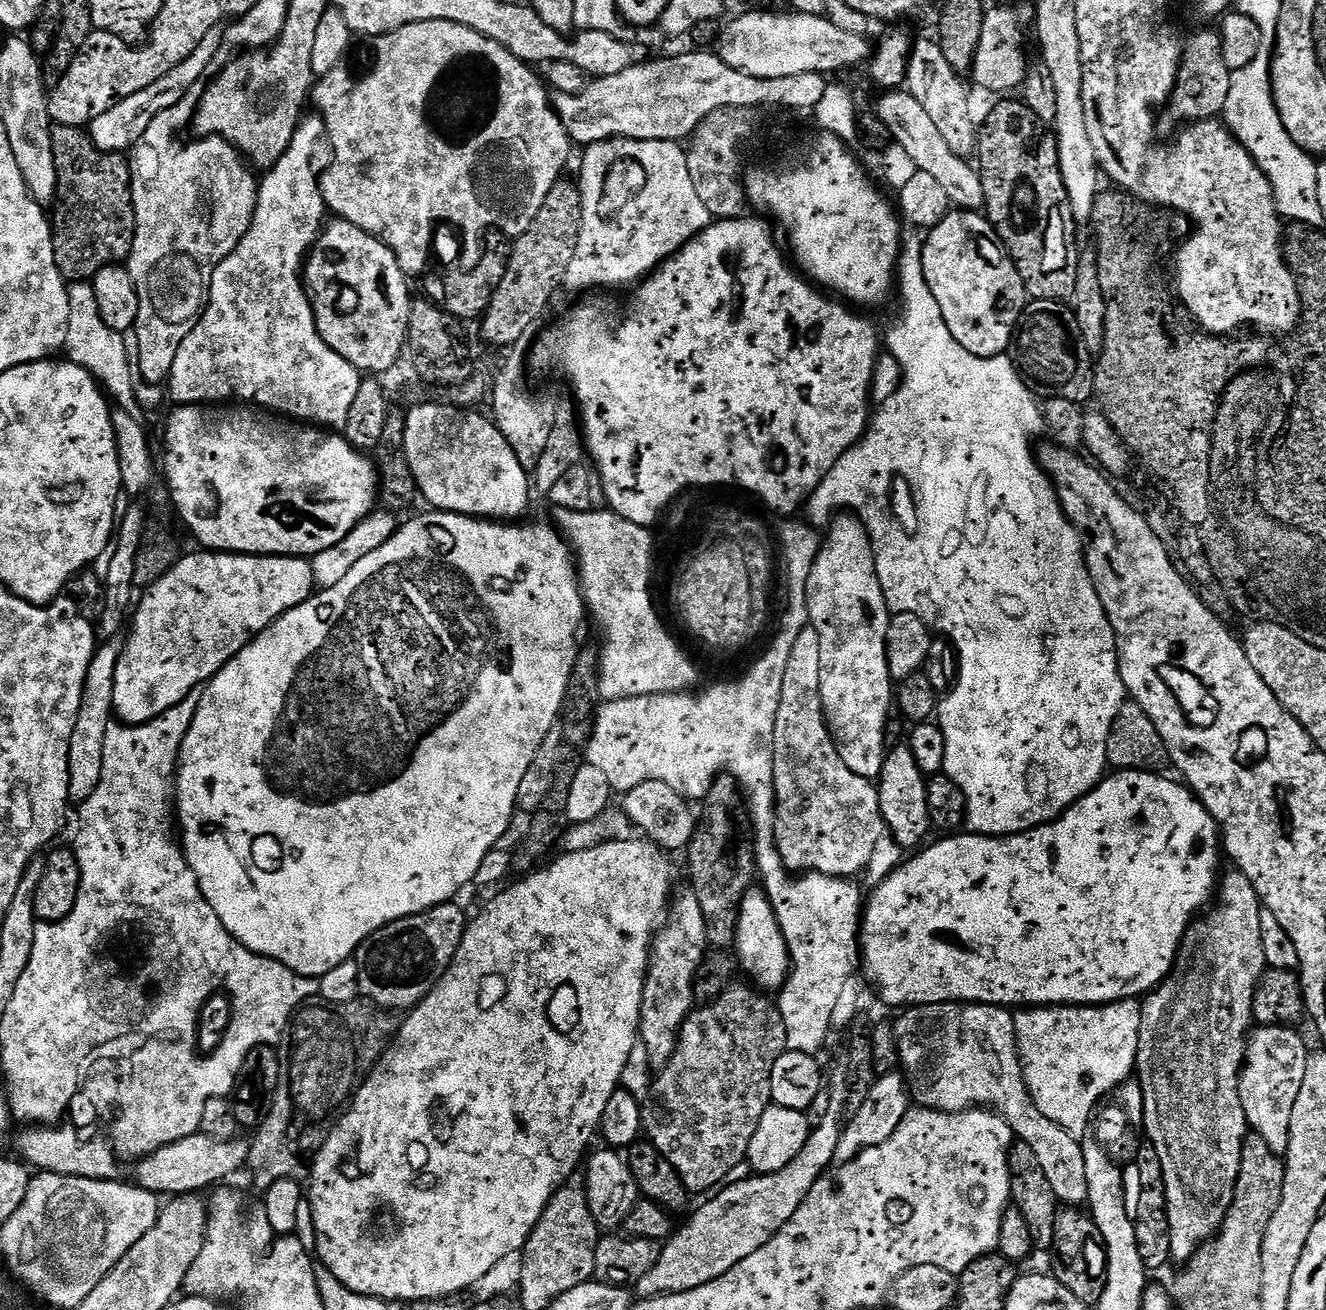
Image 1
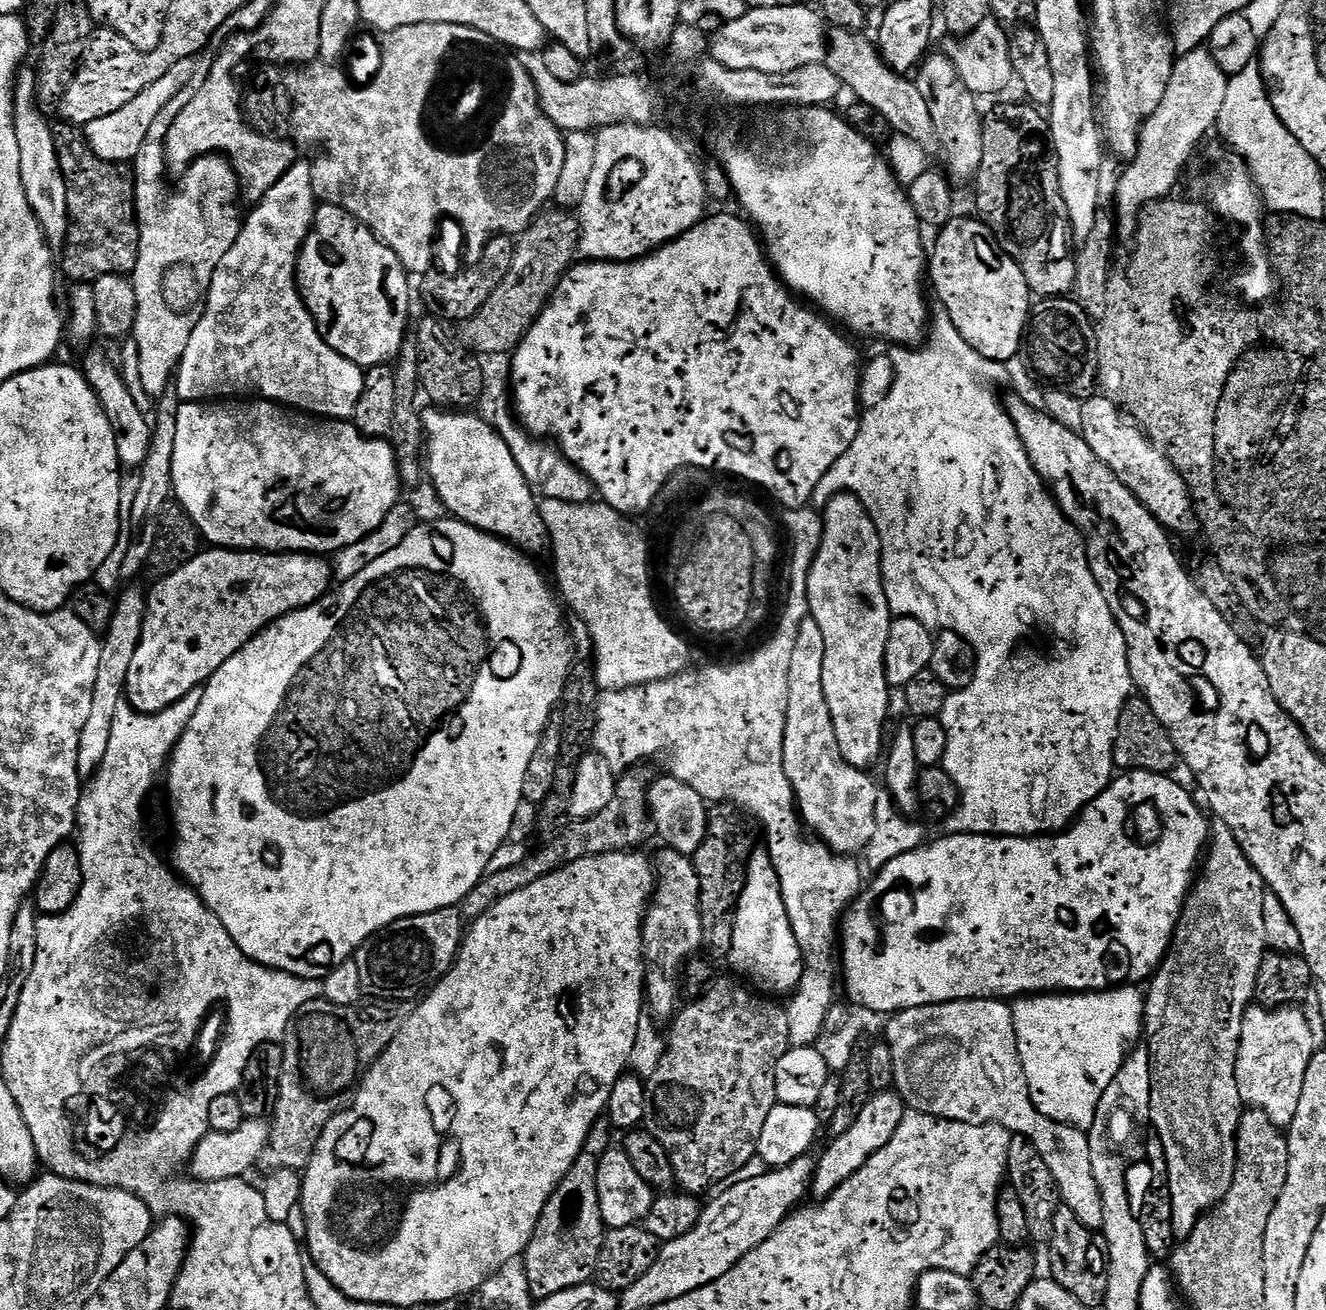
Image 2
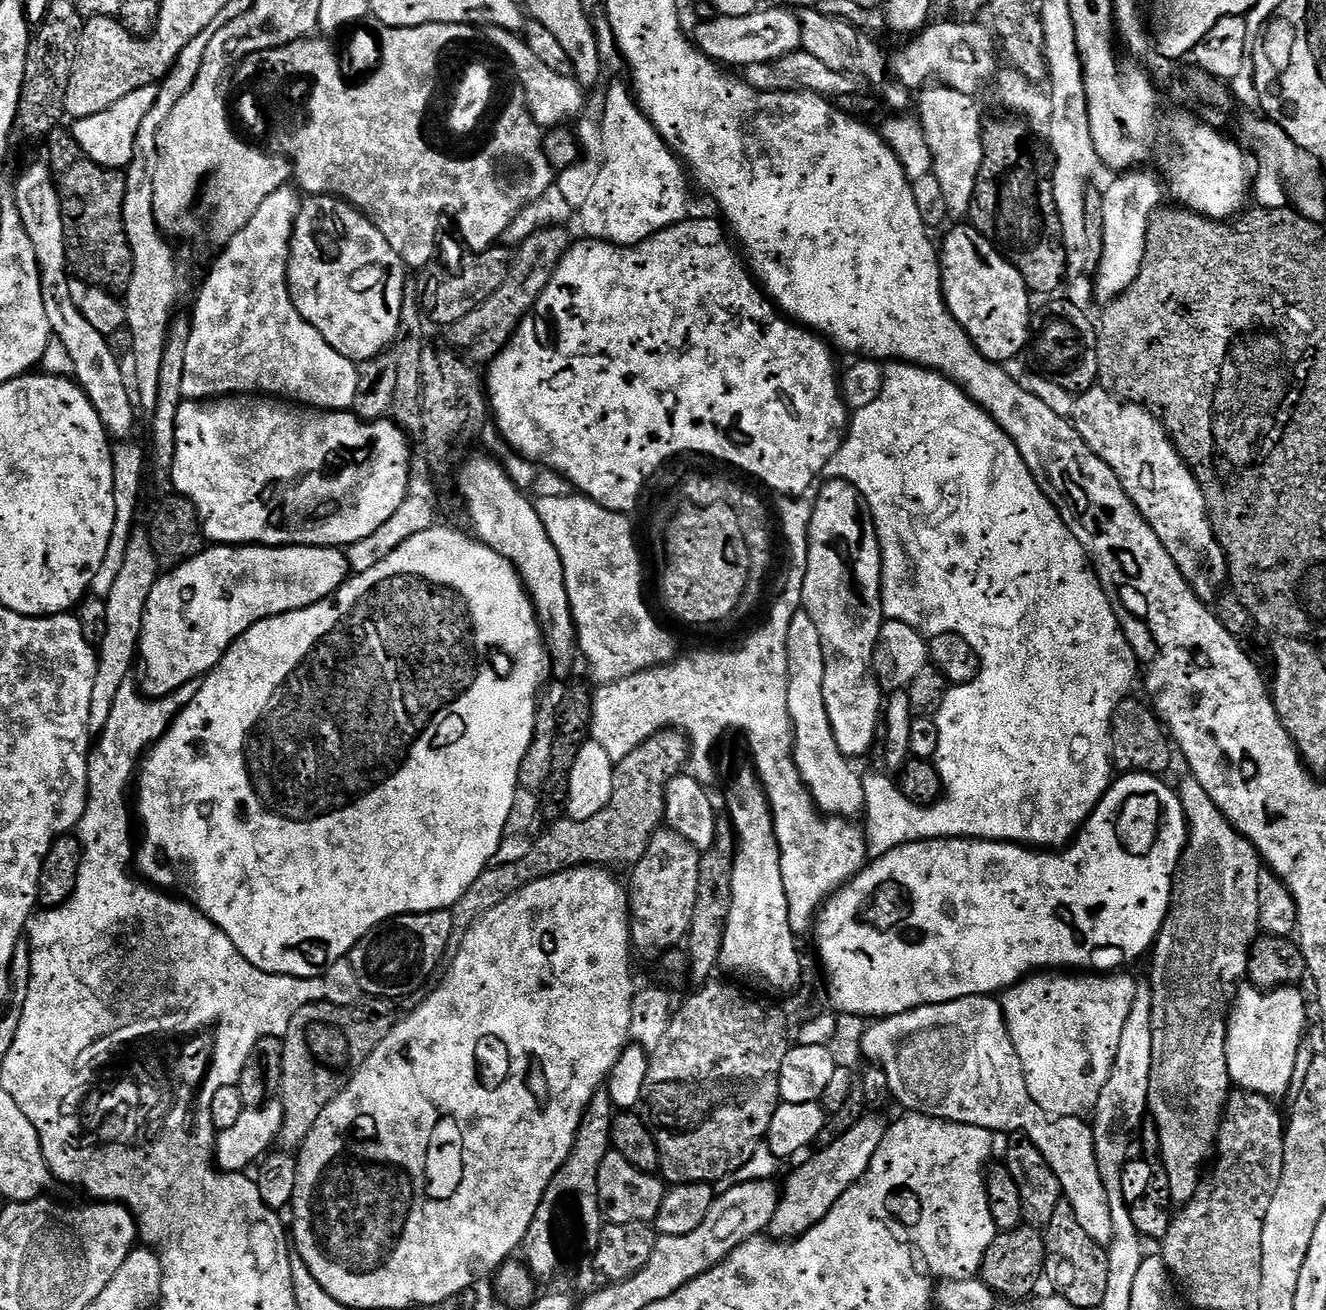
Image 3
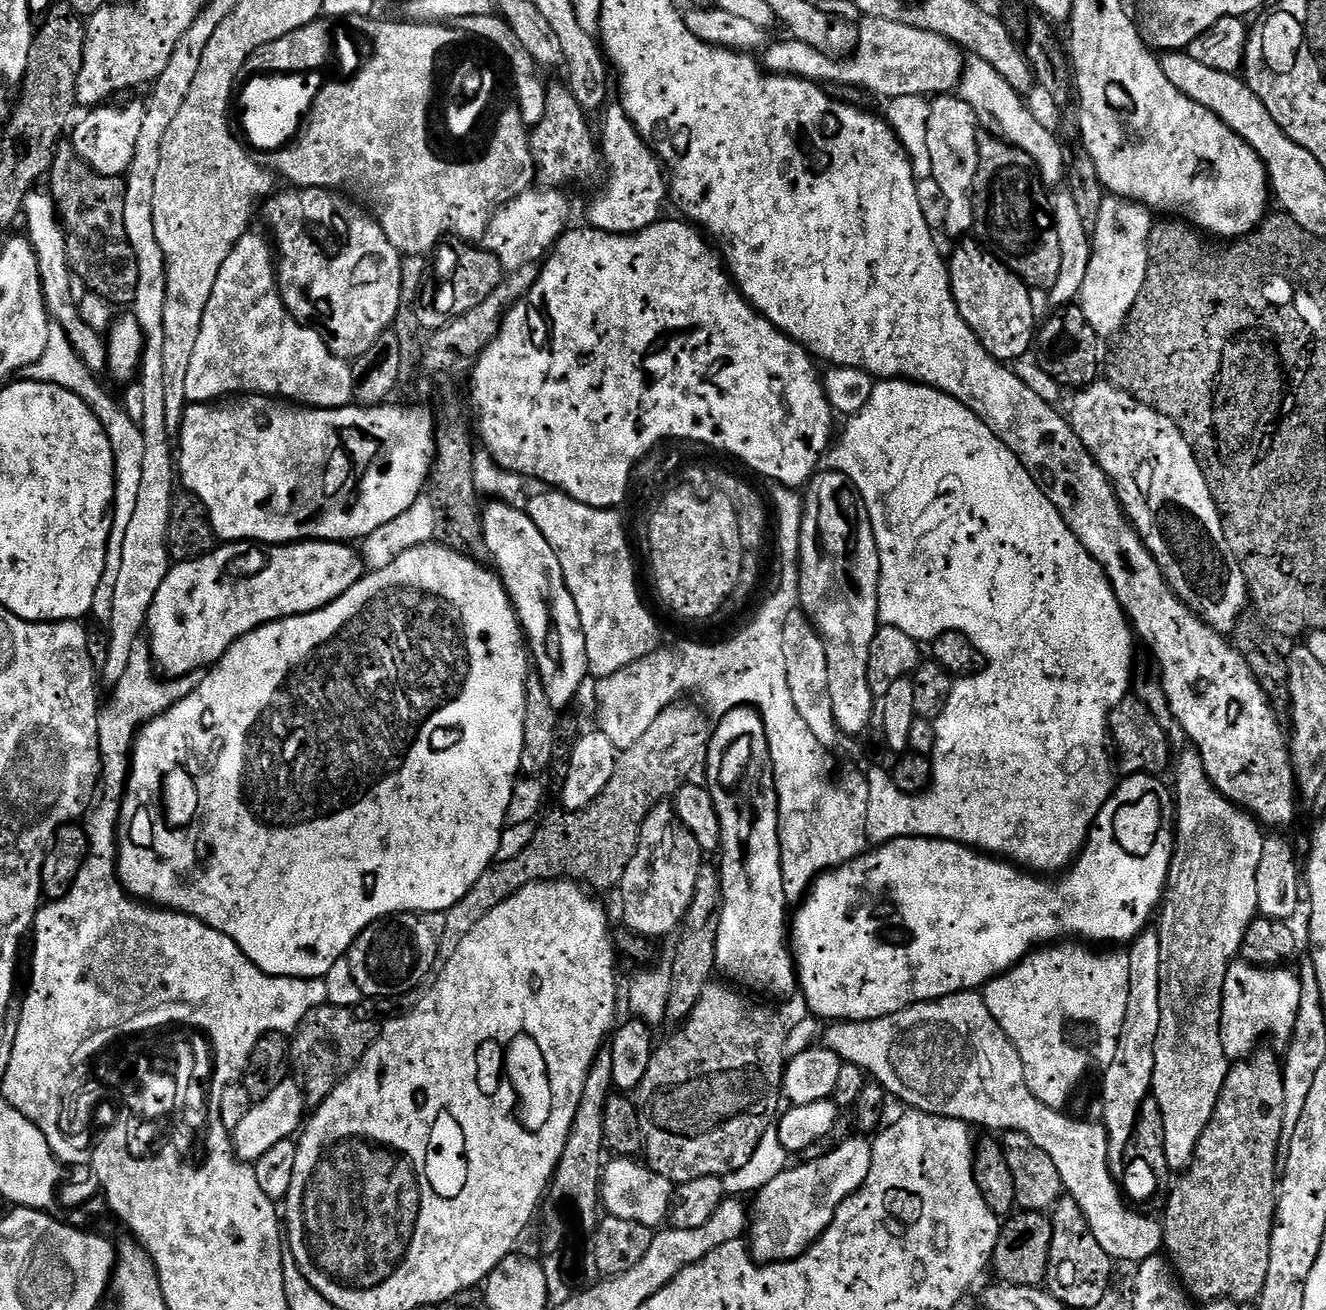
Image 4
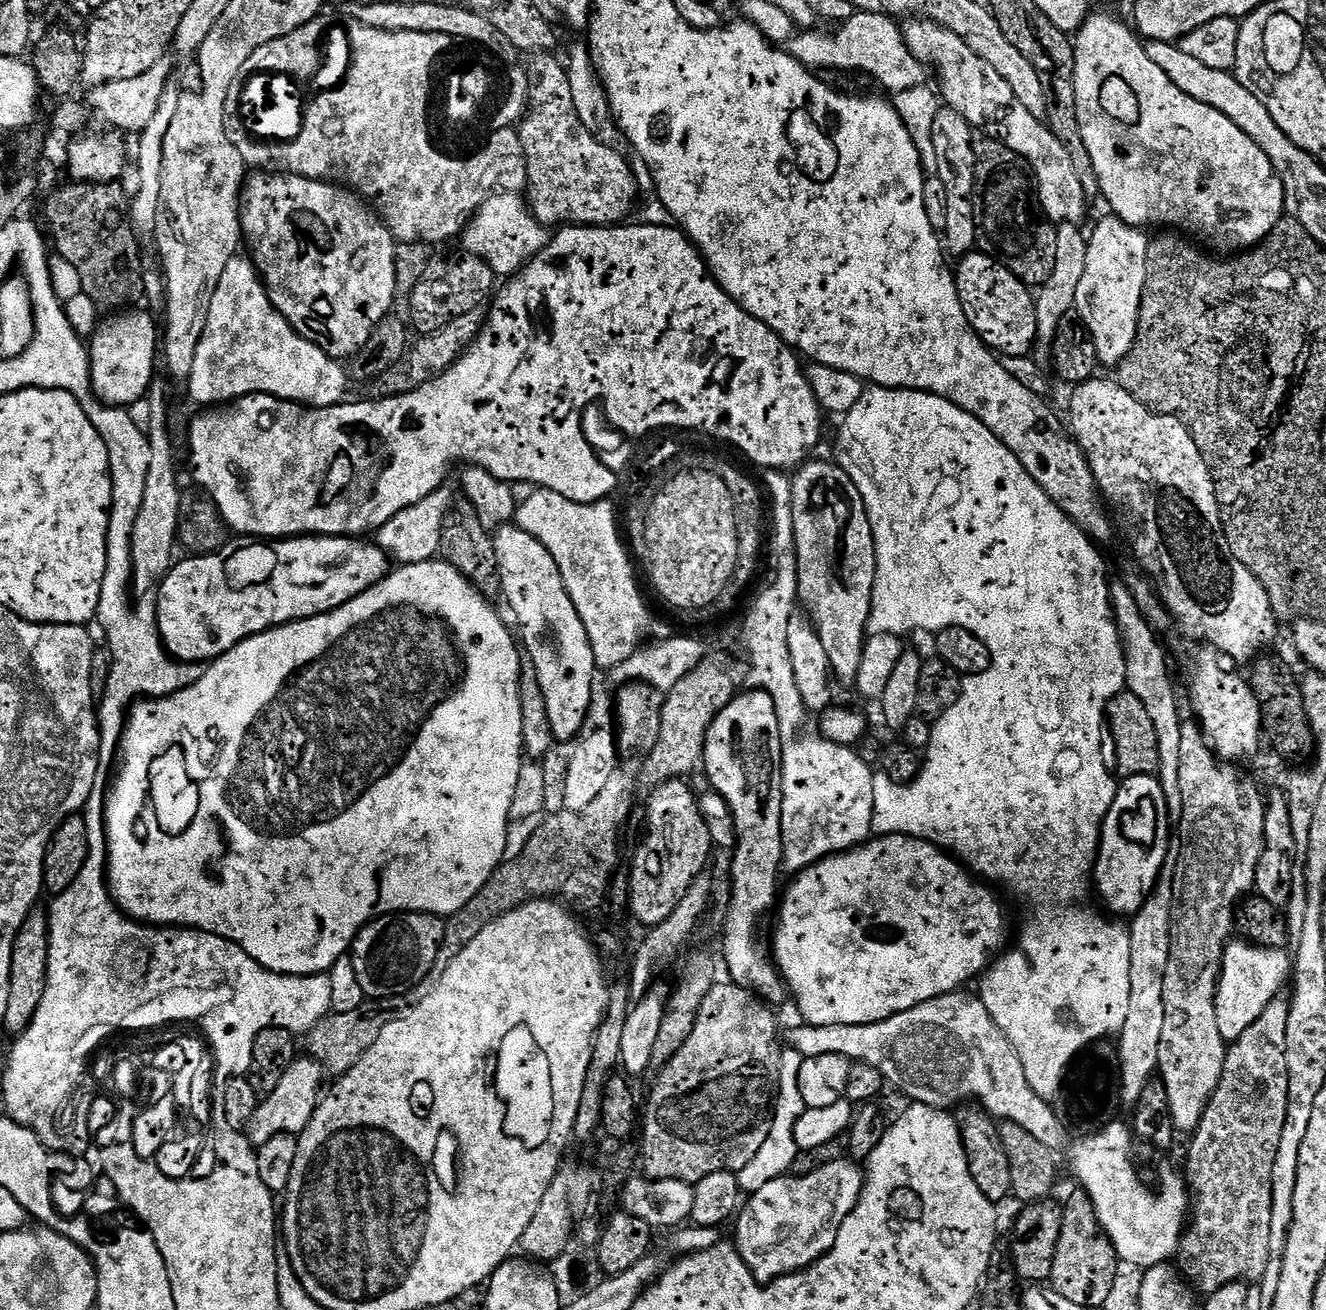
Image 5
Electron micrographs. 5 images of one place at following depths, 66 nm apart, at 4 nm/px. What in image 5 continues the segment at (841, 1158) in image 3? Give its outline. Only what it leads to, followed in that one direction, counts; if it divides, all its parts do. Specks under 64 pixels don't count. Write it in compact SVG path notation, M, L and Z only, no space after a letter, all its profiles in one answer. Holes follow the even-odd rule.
M851 1158L843 1159L832 1160L805 1176L779 1176L747 1197L734 1220L734 1243L758 1283L769 1284L780 1276L801 1272L832 1249L842 1222L864 1189L861 1165Z

